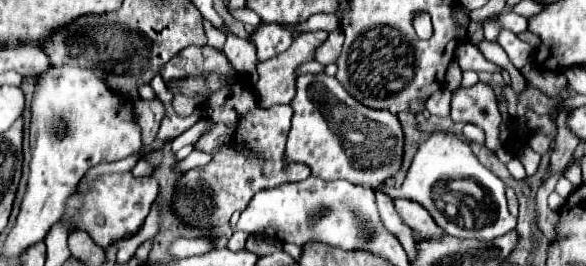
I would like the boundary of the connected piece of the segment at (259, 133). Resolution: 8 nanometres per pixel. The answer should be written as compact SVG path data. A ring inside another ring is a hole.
M238 82L242 84L240 90L244 90L244 98L238 96L238 92L230 94L228 88L210 94L202 104L202 118L210 118L214 124L210 128L210 132L206 132L196 144L196 150L204 150L204 152L214 152L214 160L204 166L204 168L196 168L186 172L180 178L176 196L174 196L174 208L178 210L178 216L184 224L192 224L192 226L204 226L204 228L214 228L214 226L224 226L230 216L238 210L242 212L250 198L266 188L276 188L284 182L300 182L306 180L310 176L310 168L302 166L302 164L286 164L282 162L282 150L286 146L286 136L290 132L290 120L292 120L292 110L290 106L272 106L272 108L260 108L256 102L256 96L252 92L250 86L246 86L246 82ZM224 142L236 142L236 148L226 146Z

